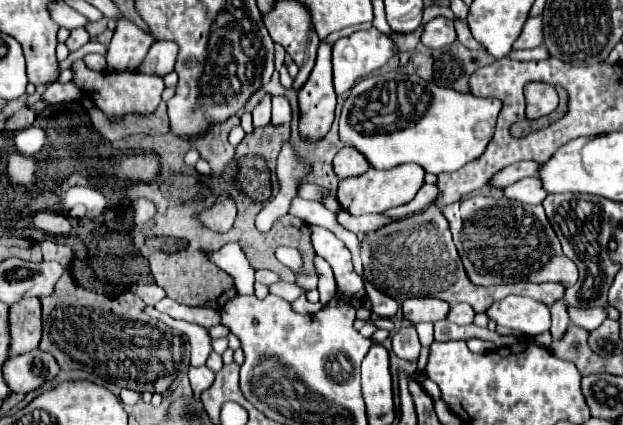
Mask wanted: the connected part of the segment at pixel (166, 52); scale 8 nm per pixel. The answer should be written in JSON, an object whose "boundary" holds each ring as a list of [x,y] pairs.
{"boundary":[[[157,41],[151,51],[147,53],[145,61],[137,67],[137,71],[143,71],[147,75],[161,75],[165,77],[167,73],[173,71],[175,59],[177,59],[179,47],[173,41]]]}

